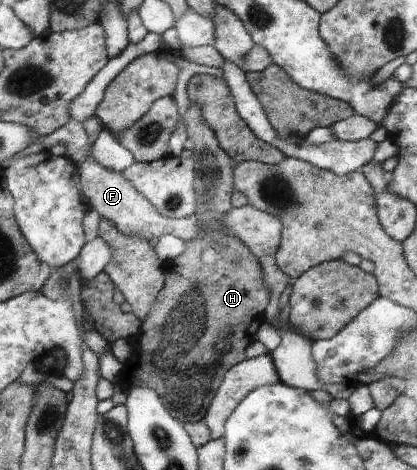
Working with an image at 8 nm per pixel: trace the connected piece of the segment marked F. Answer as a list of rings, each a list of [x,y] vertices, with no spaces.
[[[89,143],[88,154],[85,160],[79,164],[79,173],[82,180],[82,192],[91,202],[91,208],[95,209],[101,218],[111,220],[121,234],[129,234],[129,236],[135,236],[137,239],[145,238],[147,241],[153,238],[159,239],[162,235],[172,235],[184,242],[189,242],[189,240],[195,240],[195,236],[199,236],[202,223],[199,222],[197,214],[187,216],[187,218],[162,216],[157,212],[157,208],[131,182],[123,177],[121,172],[115,172],[115,170],[101,166],[91,156],[91,148],[93,148],[93,144],[90,145]]]

